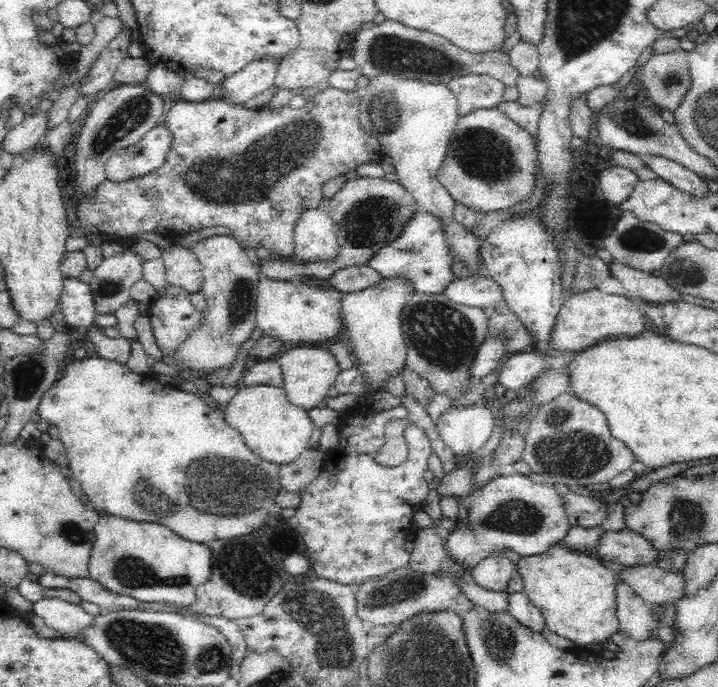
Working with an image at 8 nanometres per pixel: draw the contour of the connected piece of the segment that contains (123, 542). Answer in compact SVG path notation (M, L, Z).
M106 516L96 524L95 533L89 577L110 592L125 594L136 600L190 606L196 600L196 589L210 576L212 552L204 544L189 542L159 523Z

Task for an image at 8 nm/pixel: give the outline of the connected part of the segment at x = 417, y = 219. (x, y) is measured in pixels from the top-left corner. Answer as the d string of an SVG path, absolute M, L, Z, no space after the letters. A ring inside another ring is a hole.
M419 211L408 221L399 237L392 244L380 248L376 254L371 253L366 264L379 272L383 278L400 276L402 279L408 279L414 285L416 293L440 294L455 280L450 271L452 257L442 234L444 231L440 227L438 217Z

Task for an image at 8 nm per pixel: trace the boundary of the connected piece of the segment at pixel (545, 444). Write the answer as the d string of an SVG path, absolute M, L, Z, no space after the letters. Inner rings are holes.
M570 392L559 394L541 406L524 434L524 450L520 458L528 468L531 482L544 485L588 487L608 483L625 473L635 460L633 452L612 436L607 418L591 403Z

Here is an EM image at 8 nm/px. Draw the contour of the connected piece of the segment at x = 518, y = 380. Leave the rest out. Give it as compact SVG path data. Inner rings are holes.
M525 350L522 353L513 353L500 366L498 383L508 390L518 392L519 389L532 382L532 378L540 374L540 370L564 369L571 357L572 352L538 355L532 350Z

